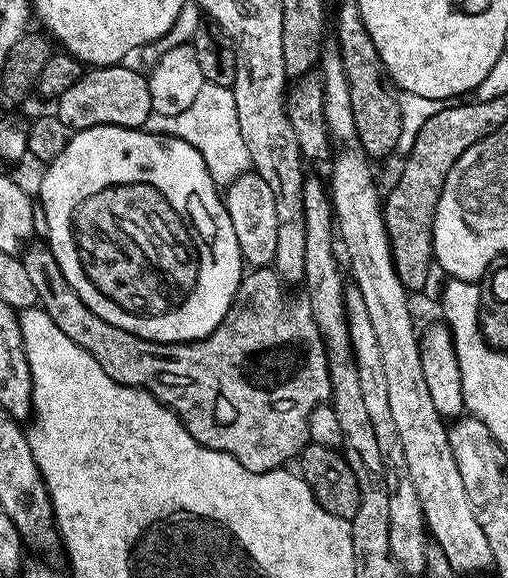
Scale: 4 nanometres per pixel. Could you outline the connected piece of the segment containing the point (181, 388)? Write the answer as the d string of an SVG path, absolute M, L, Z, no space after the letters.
M28 246L21 258L25 273L29 273L29 281L33 281L33 289L39 298L38 306L53 317L53 325L57 325L69 341L81 345L85 353L92 355L97 365L113 377L113 381L126 387L141 387L171 408L185 425L187 434L192 435L201 446L229 453L253 473L278 471L290 464L287 462L294 455L296 458L307 446L311 438L309 417L313 409L326 404L331 398L327 347L317 329L310 302L290 303L283 292L285 284L274 266L257 267L244 274L231 308L217 329L204 339L194 339L191 343L158 343L137 337L97 317L97 313L93 313L93 309L77 297L73 285L65 281L65 273L61 273L61 265L57 265L57 257L53 257L50 246L35 246Z

